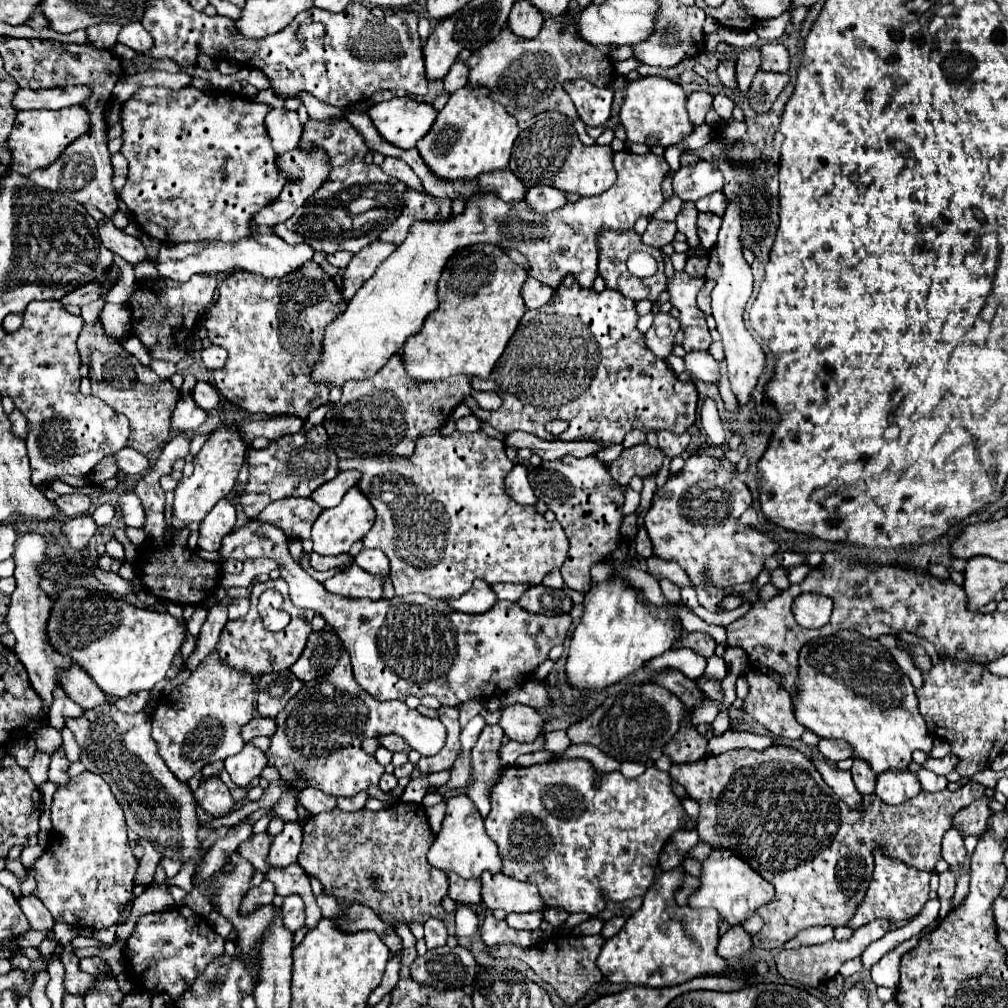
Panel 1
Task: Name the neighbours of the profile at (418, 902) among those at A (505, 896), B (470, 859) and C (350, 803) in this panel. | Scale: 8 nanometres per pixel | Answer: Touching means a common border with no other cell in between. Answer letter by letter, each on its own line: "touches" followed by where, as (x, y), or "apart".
A: apart
B: touches (428, 860)
C: touches (349, 811)

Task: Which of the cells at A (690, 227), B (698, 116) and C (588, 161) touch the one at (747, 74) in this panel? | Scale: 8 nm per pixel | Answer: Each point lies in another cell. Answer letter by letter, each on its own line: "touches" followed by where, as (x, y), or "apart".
A: apart
B: apart
C: apart

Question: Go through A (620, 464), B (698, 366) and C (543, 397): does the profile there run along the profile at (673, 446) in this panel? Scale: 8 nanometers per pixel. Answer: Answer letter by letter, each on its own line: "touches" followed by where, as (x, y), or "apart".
A: touches (661, 450)
B: apart
C: touches (671, 431)

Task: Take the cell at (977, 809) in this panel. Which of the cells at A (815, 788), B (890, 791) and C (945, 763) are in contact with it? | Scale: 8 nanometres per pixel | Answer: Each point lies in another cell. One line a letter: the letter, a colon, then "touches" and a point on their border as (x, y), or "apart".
A: touches (962, 808)
B: apart
C: apart

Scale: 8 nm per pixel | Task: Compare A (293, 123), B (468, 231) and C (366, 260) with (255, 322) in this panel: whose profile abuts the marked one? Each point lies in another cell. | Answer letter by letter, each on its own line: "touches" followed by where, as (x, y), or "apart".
A: apart
B: touches (323, 350)
C: touches (343, 295)

